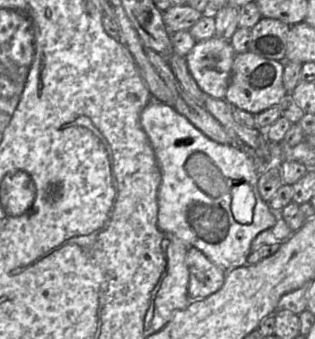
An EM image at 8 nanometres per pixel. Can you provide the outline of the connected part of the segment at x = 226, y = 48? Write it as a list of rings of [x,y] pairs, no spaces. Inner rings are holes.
[[[214,36],[196,42],[185,59],[199,88],[212,98],[223,99],[235,55],[230,41]]]

